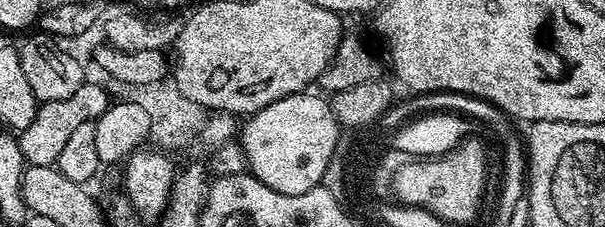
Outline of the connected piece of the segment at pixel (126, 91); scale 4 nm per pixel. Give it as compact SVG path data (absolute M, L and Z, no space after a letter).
M99 23L90 25L84 32L73 35L56 38L58 45L67 55L77 59L84 64L84 80L90 85L102 85L106 89L108 96L118 101L135 102L139 107L143 107L149 114L150 140L165 151L172 151L185 146L191 139L195 138L197 133L202 132L207 121L206 110L203 110L199 104L188 99L180 93L173 79L161 79L152 84L129 84L123 83L119 79L113 79L107 71L102 70L100 65L92 62L95 50L105 43L104 33Z

